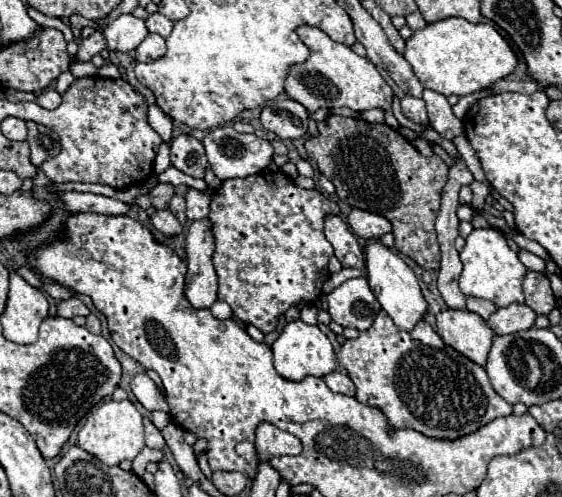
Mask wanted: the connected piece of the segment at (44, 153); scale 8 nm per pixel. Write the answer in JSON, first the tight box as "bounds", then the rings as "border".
{"bounds":[28,121,60,167],"border":[[[28,121],[28,145],[32,149],[32,163],[40,167],[46,159],[56,157],[60,153],[60,141],[58,133],[50,127],[38,125],[34,121]]]}

